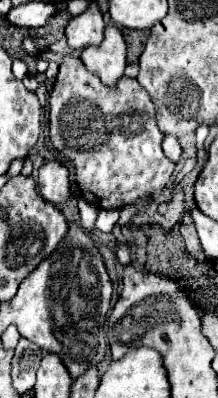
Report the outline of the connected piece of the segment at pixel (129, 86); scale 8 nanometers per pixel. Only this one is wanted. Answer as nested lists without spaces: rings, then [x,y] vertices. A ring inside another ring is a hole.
[[[66,54],[60,72],[56,76],[54,90],[50,94],[50,142],[52,146],[74,164],[76,182],[80,186],[82,198],[96,208],[114,210],[124,208],[138,198],[158,194],[174,172],[174,162],[170,162],[162,152],[162,132],[158,130],[154,104],[140,86],[136,78],[122,76],[116,88],[108,88],[100,82],[98,76],[88,72],[80,58]]]

